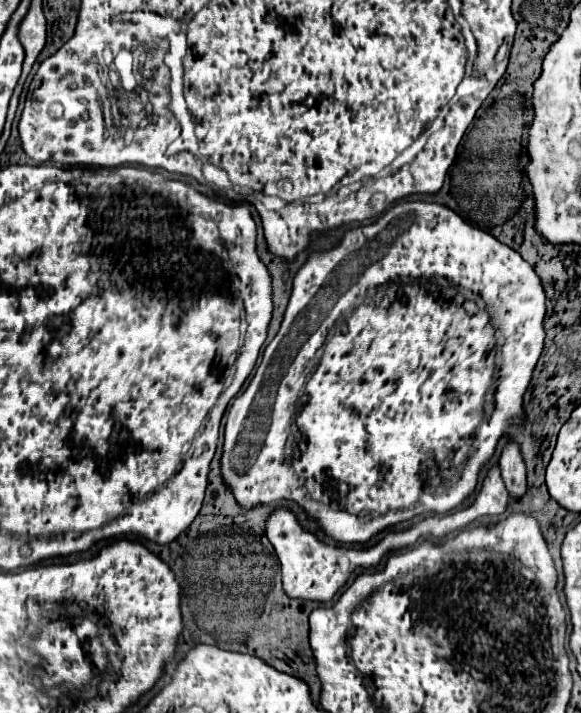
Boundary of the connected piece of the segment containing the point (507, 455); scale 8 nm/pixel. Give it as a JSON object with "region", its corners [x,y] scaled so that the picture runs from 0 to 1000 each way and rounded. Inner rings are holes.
{"region":[[[874,619],[861,638],[861,658],[864,672],[871,677],[871,686],[881,697],[898,697],[905,691],[905,655],[895,635],[895,624],[885,619]]]}

